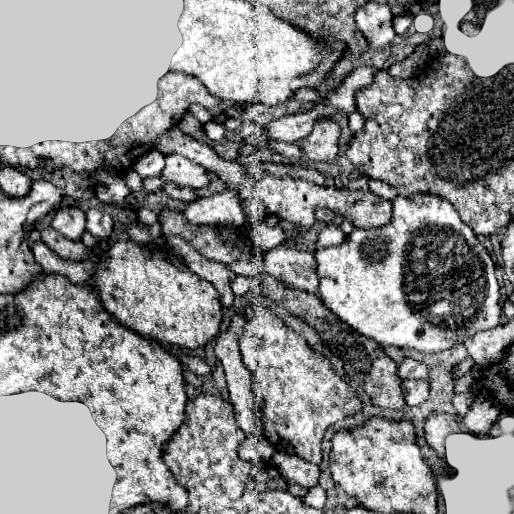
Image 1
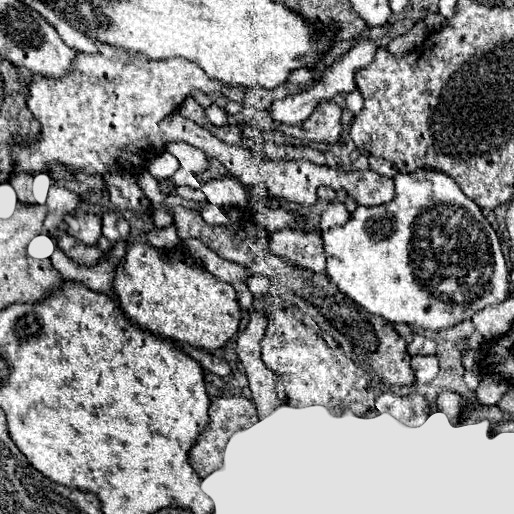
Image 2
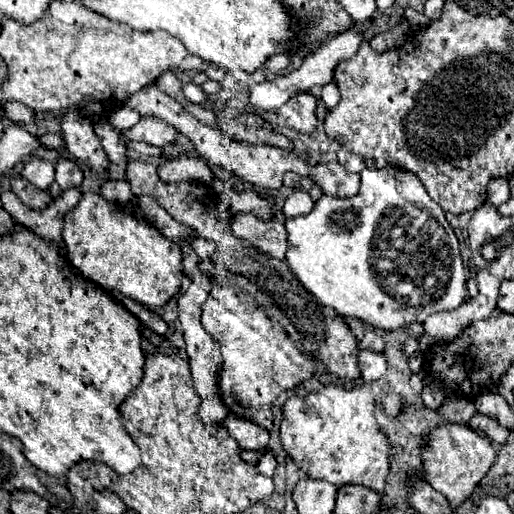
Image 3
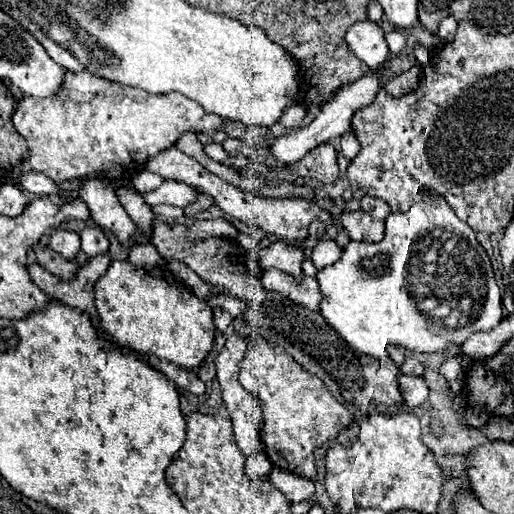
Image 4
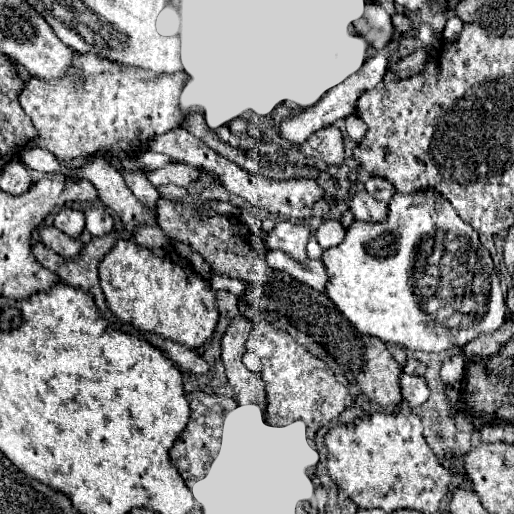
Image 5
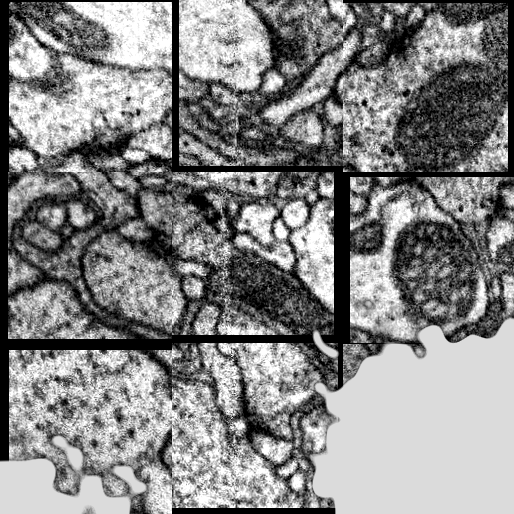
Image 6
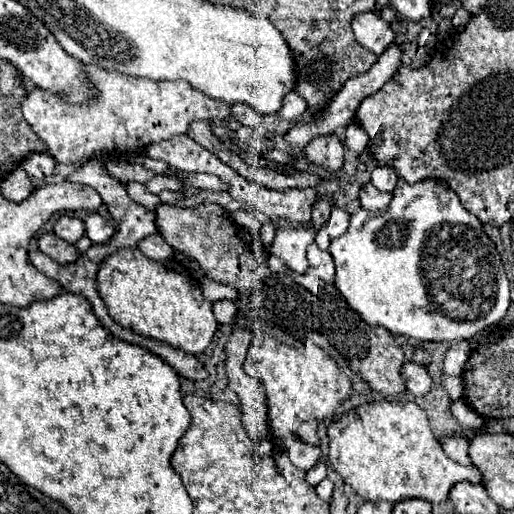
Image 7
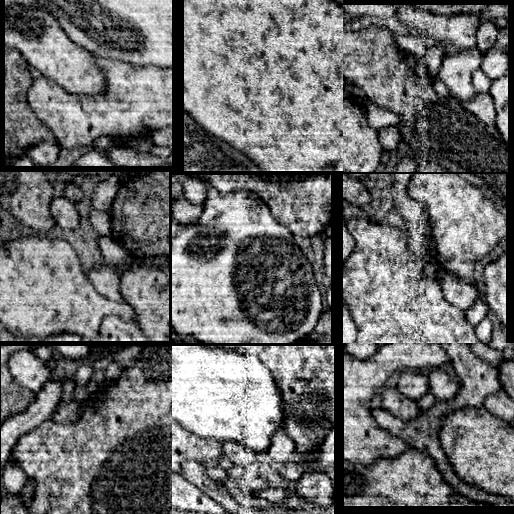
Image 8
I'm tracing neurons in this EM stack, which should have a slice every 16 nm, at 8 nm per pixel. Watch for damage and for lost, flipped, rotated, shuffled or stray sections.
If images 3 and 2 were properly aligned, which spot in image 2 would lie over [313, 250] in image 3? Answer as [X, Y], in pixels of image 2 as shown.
[354, 259]

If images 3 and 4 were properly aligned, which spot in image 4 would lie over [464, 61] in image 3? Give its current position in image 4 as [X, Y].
[482, 80]

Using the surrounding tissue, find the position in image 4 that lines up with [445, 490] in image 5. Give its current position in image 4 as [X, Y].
[444, 489]

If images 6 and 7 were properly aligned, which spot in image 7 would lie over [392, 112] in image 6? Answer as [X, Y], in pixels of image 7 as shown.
[433, 114]

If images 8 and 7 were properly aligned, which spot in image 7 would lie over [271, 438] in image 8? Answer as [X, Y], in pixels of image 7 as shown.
[281, 99]

